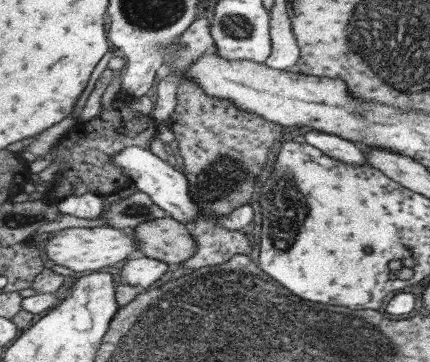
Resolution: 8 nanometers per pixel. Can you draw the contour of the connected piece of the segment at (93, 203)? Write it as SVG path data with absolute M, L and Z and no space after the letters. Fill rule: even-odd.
M83 190L68 197L59 198L55 203L61 213L74 215L80 219L98 219L106 199L97 193Z

